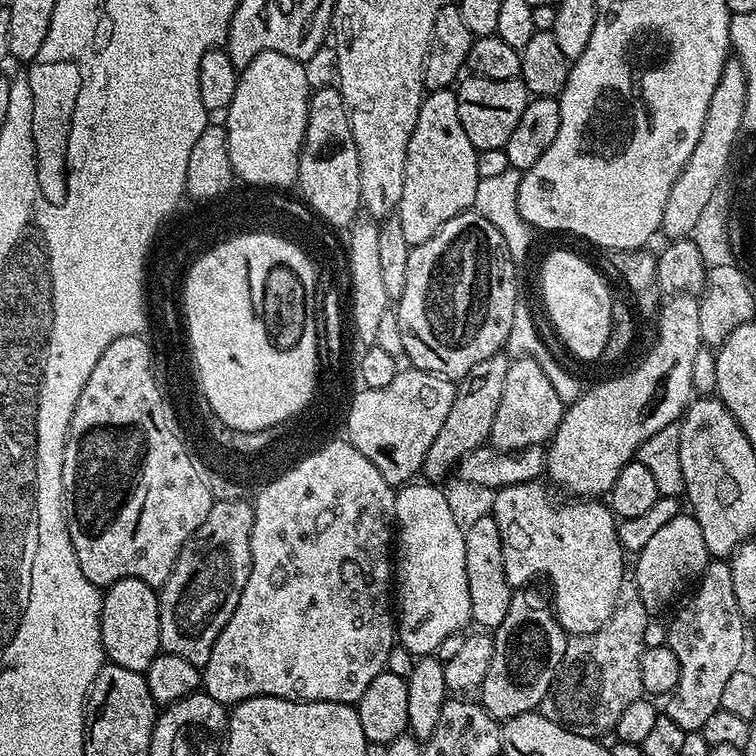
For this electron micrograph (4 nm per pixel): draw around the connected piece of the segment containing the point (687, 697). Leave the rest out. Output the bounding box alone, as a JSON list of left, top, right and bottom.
[666,558,746,734]

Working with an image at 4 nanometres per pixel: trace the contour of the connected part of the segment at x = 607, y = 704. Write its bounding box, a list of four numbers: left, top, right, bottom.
[540,579,650,738]

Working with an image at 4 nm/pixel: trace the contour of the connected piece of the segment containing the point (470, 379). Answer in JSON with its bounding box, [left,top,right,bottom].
[422,355,509,481]

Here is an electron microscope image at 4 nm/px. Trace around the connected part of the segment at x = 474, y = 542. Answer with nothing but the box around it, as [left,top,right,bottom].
[464,514,514,630]

